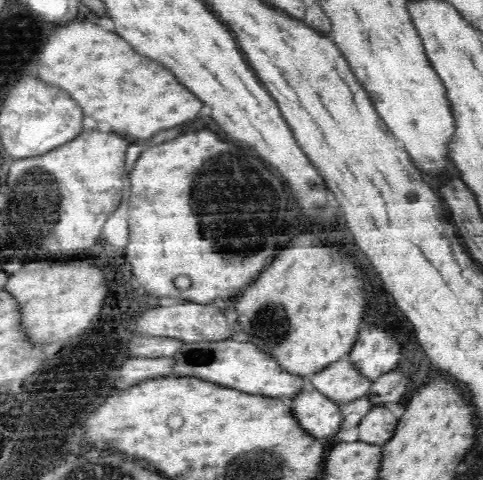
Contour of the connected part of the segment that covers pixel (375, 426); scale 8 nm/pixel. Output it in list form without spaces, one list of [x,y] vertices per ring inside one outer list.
[[[376,406],[371,408],[368,416],[364,416],[364,420],[360,422],[358,440],[366,444],[384,446],[392,438],[394,426],[396,426],[396,420],[388,409],[384,406]]]

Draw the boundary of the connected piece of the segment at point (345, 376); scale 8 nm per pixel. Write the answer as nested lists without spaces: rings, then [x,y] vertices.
[[[349,359],[330,364],[326,370],[314,375],[312,386],[338,407],[350,404],[368,394],[371,383],[353,370]]]

